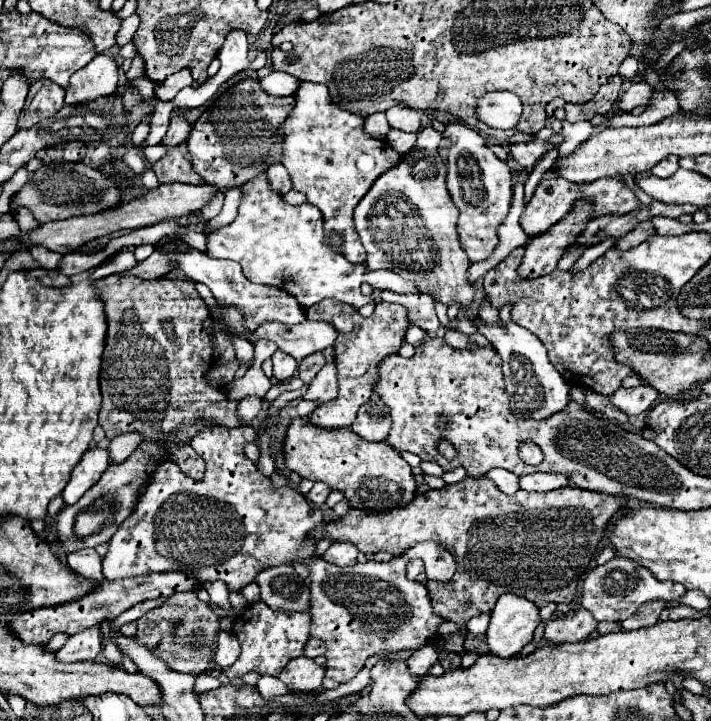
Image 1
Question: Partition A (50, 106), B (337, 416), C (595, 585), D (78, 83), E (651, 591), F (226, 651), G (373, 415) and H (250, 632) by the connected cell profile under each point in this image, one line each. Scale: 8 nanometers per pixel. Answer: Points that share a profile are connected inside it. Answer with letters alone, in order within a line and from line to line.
A
B
C E
D
F
G
H

